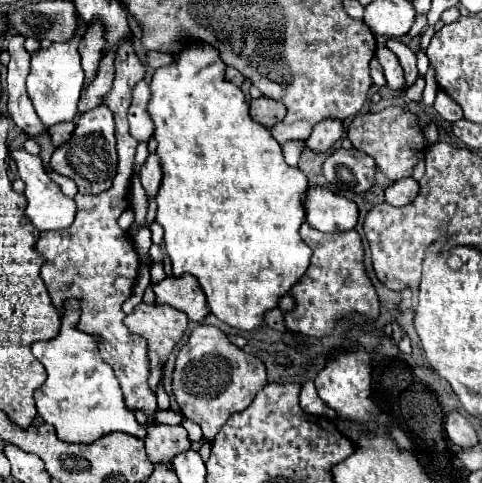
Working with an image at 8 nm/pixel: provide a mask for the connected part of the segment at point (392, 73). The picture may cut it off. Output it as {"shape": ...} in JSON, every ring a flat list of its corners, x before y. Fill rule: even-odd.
{"shape":[[388,48,376,50,376,58,378,58,378,62,384,68,384,76,386,76,388,86,392,90,400,90,402,88,402,82,404,82,404,72,402,72,402,66,400,66,398,58]]}

